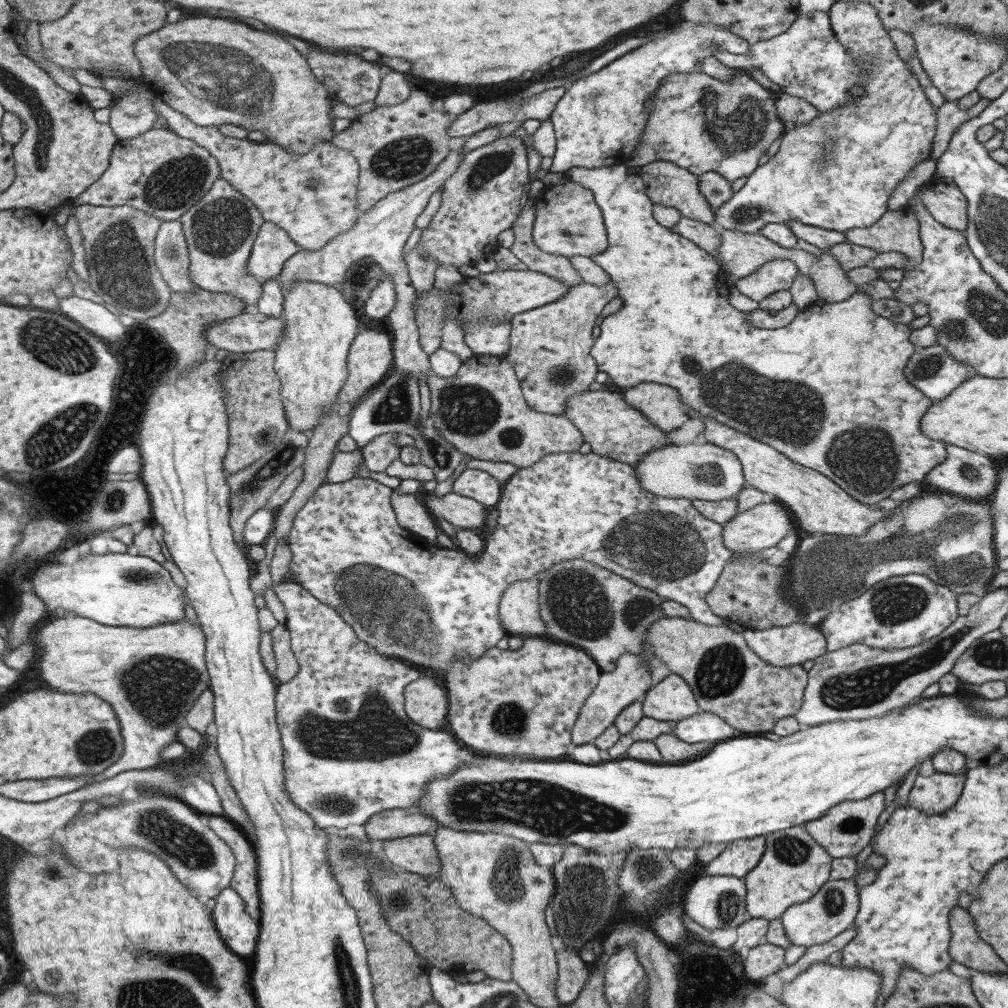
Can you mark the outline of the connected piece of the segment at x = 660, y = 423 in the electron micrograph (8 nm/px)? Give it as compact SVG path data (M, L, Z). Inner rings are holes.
M641 382L622 392L622 397L663 432L679 428L688 419L678 391L665 384Z

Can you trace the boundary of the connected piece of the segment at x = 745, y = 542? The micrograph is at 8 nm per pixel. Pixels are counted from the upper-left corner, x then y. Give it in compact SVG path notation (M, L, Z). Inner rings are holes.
M771 501L738 512L730 521L722 524L721 538L723 546L732 553L754 553L775 546L781 538L792 531L791 518L787 516L783 505Z

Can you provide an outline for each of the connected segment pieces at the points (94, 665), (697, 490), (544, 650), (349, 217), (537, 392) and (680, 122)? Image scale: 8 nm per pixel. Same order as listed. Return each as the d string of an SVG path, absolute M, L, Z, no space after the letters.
M73 613L43 625L34 635L34 639L39 648L37 664L34 665L37 665L39 677L43 682L61 693L91 692L107 700L118 714L122 725L124 755L101 775L92 775L91 780L83 787L113 778L123 772L145 770L161 764L161 748L169 746L177 738L177 732L186 725L185 718L191 704L200 696L199 692L205 692L205 688L208 688L206 662L203 662L203 650L206 650L203 640L206 640L206 637L197 622L190 623L187 619L152 627L116 627Z
M669 443L646 452L634 466L634 476L642 489L663 498L715 502L735 496L745 486L739 459L729 450L711 443Z
M527 636L522 637L523 645L516 650L500 650L496 647L491 647L487 652L479 658L462 658L456 656L452 660L449 671L445 672L445 690L447 690L447 724L449 730L453 732L453 736L457 738L457 742L463 742L471 748L475 748L477 752L485 752L485 754L499 754L499 756L523 756L522 759L537 758L559 758L565 754L565 749L570 744L570 731L574 725L576 716L579 715L579 709L585 703L585 699L591 695L595 689L598 678L601 674L600 669L595 665L595 661L584 651L579 648L561 644L560 642L552 641L546 637Z
M158 97L153 104L166 120L167 128L181 138L198 143L218 159L222 179L255 206L264 222L279 226L299 247L299 251L317 251L327 241L351 230L355 224L358 218L355 209L358 164L345 149L337 148L328 141L316 144L305 154L293 154L276 143L231 138L217 130L216 126L197 126Z
M611 279L603 286L581 282L574 287L569 287L557 301L515 314L509 320L511 326L510 345L503 357L514 370L524 401L531 410L561 415L567 397L587 392L589 384L594 381L598 371L596 362L590 355L590 348L593 344L591 330L593 330L595 318L599 316L603 306L618 294L621 294L621 284Z
M739 69L733 71L731 78L726 81L701 72L671 73L663 77L655 94L647 99L647 122L642 128L638 145L623 164L626 167L640 167L651 161L669 161L695 176L711 171L730 183L734 178L749 176L758 167L759 158L767 152L773 140L780 138L786 125L776 115L774 93L763 88L749 73Z

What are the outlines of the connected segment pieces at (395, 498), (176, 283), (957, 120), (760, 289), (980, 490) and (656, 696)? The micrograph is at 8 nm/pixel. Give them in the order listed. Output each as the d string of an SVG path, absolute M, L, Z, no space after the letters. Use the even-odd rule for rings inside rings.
M393 488L390 493L390 503L400 527L423 536L429 543L435 544L436 534L439 531L437 523L414 493L405 494Z
M178 219L175 221L163 221L156 239L155 262L158 264L159 272L166 283L175 293L185 293L190 297L197 286L190 281L187 270L189 270L189 254L185 236L183 235L183 224Z
M980 97L980 99L967 110L961 110L955 100L945 100L945 102L936 109L936 133L932 140L932 149L930 158L936 160L946 149L950 135L953 134L959 125L966 120L971 120L977 116L991 100Z
M771 260L753 273L738 278L733 286L743 296L758 303L771 293L788 290L797 271L791 260Z
M944 443L946 457L944 462L935 466L925 476L927 484L935 486L940 491L953 493L967 500L982 501L989 499L996 486L996 471L993 470L989 456L971 452L958 446Z
M663 672L640 702L642 714L656 721L682 721L700 712L685 682L673 673Z

